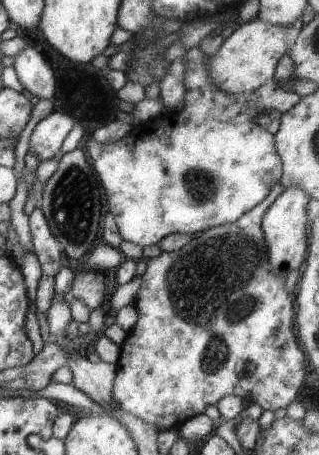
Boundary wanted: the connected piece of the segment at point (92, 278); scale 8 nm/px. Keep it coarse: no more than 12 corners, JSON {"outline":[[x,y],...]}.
{"outline":[[80,271],[72,278],[70,296],[88,309],[100,307],[103,272]]}

